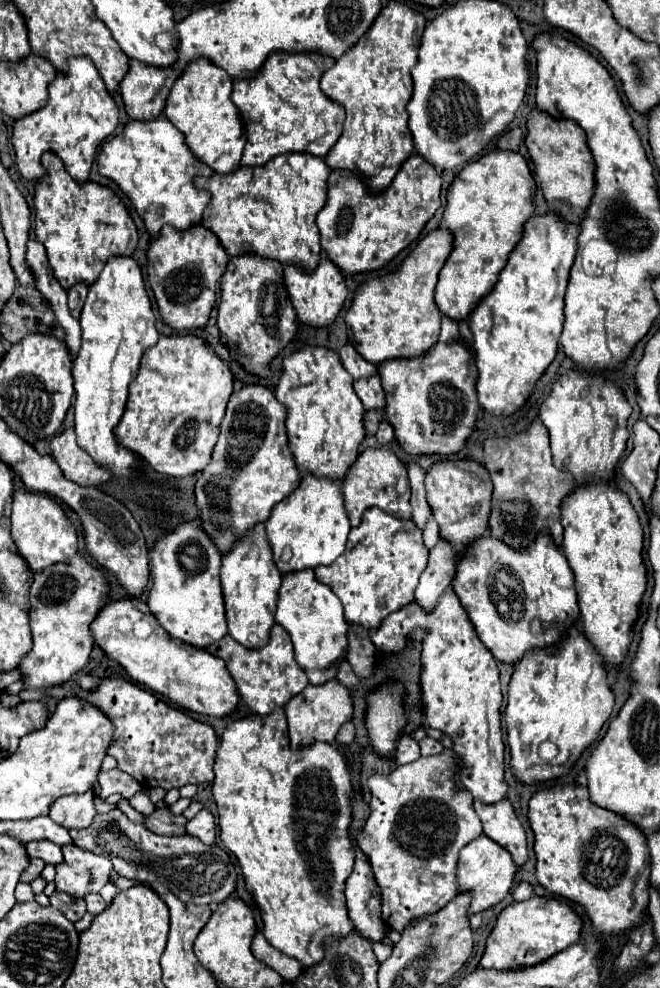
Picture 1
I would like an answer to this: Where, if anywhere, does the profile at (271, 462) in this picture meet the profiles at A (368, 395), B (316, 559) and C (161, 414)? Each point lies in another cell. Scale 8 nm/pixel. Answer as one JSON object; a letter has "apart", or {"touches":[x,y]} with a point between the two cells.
{"A":"apart","B":{"touches":[284,498]},"C":{"touches":[218,435]}}

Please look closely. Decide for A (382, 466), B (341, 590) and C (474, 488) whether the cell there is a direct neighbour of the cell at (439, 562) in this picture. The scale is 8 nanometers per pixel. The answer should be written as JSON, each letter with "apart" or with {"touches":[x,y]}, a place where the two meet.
{"A":"apart","B":{"touches":[421,575]},"C":{"touches":[449,542]}}

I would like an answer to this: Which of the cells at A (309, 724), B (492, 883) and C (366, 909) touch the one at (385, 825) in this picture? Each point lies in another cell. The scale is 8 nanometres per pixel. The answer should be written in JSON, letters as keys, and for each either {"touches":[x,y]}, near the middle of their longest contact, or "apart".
{"A":"apart","B":{"touches":[458,860]},"C":{"touches":[375,882]}}

